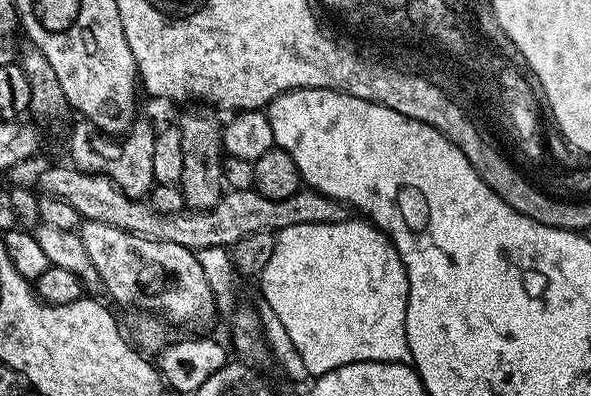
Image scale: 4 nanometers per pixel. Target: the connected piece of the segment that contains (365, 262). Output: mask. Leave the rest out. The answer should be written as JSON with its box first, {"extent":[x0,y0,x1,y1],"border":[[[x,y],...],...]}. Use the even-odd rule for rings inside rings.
{"extent":[259,219,413,378],"border":[[[346,219],[344,221],[332,221],[331,223],[295,223],[295,227],[287,227],[286,229],[276,230],[275,236],[277,242],[275,243],[275,251],[271,251],[271,260],[267,263],[267,267],[262,271],[259,278],[259,284],[261,284],[261,293],[263,296],[264,304],[267,304],[275,311],[279,317],[283,326],[287,329],[287,334],[291,337],[292,343],[295,345],[295,350],[299,351],[299,355],[302,356],[303,364],[307,367],[307,371],[312,373],[314,378],[319,378],[325,373],[330,373],[332,369],[338,369],[343,367],[347,363],[359,363],[360,361],[399,361],[402,363],[412,362],[413,356],[409,350],[409,344],[407,343],[407,335],[405,334],[405,324],[407,323],[407,307],[409,306],[409,270],[405,268],[404,263],[401,261],[401,256],[397,254],[397,249],[393,245],[393,240],[385,234],[381,229],[378,229],[376,225],[370,223],[365,219],[357,219],[361,221],[352,221],[352,219]]]}

